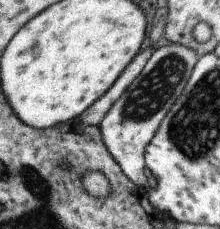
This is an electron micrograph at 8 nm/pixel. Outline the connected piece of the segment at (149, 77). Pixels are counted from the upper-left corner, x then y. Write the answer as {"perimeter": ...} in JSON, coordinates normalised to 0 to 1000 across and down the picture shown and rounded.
{"perimeter":[[[814,192],[695,218],[650,301],[595,349],[573,397],[514,445],[441,546],[468,633],[514,703],[559,764],[636,821],[673,830],[668,777],[650,755],[664,725],[650,677],[659,638],[832,397],[895,253],[900,240],[873,214]]]}

